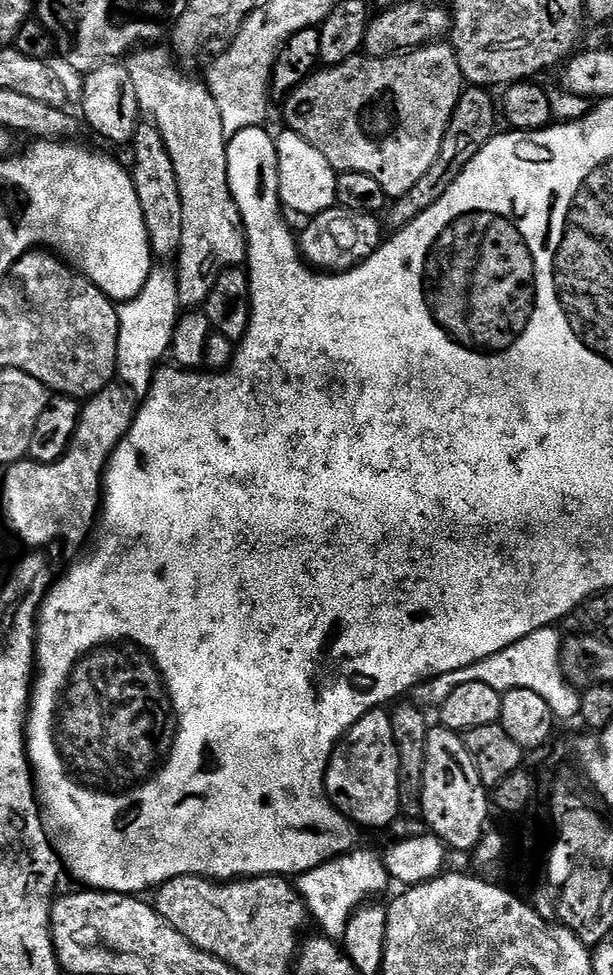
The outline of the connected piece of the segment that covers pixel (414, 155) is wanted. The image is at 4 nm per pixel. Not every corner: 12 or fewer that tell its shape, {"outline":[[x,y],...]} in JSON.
{"outline":[[451,43],[313,72],[287,131],[389,198],[434,166]]}

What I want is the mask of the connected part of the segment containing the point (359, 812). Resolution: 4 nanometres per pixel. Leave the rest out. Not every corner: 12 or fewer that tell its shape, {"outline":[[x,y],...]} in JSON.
{"outline":[[375,708],[333,750],[332,805],[361,829],[401,819],[392,718]]}

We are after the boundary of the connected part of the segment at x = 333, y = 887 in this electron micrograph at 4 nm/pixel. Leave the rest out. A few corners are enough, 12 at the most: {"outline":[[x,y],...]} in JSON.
{"outline":[[357,846],[295,877],[319,931],[346,922],[390,885],[379,851]]}

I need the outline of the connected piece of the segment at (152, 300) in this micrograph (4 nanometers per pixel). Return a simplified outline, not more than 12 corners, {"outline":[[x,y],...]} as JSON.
{"outline":[[153,267],[117,307],[117,377],[147,395],[181,310],[176,271]]}

